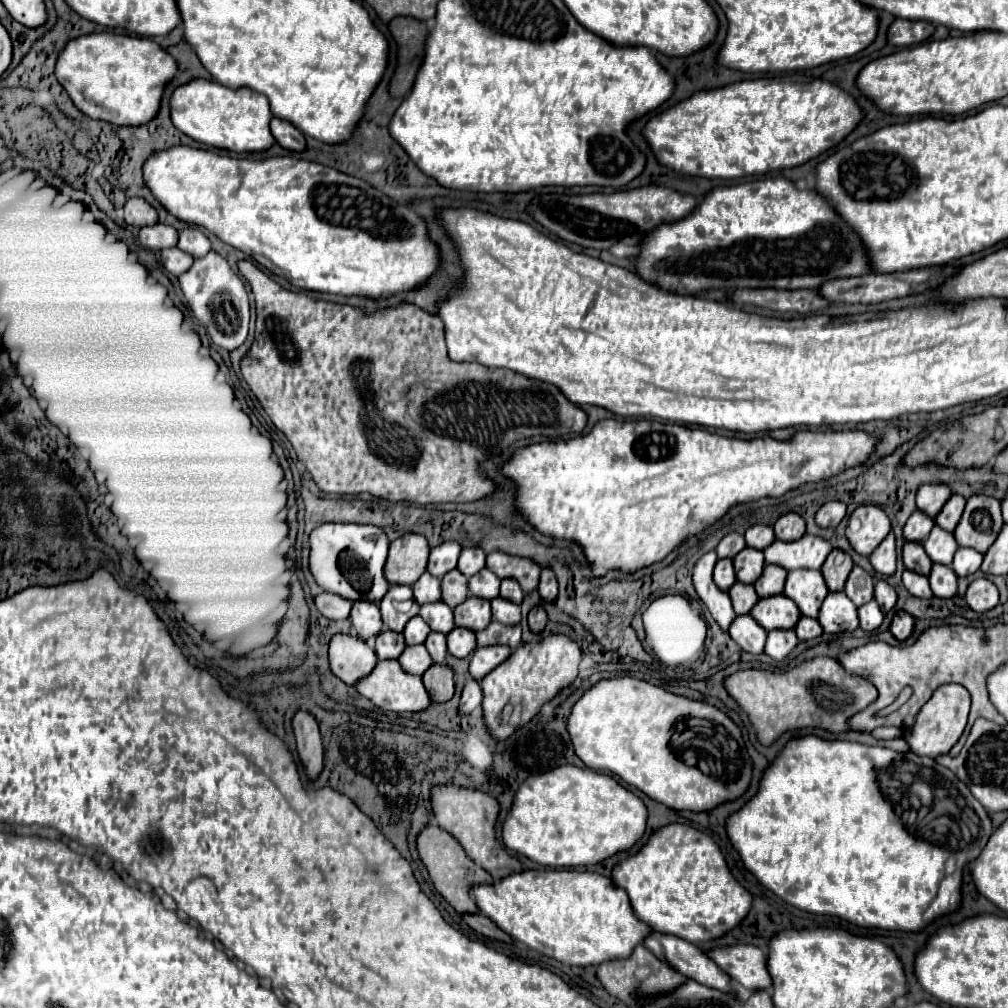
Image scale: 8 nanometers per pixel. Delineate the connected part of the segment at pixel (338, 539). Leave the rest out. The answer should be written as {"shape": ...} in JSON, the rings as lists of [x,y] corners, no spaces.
{"shape":[[[323,523],[309,535],[309,571],[317,585],[329,593],[347,599],[379,601],[387,593],[383,565],[387,559],[389,539],[375,525],[361,523]]]}

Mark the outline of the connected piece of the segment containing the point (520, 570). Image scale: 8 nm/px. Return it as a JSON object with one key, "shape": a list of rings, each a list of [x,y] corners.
{"shape":[[[491,551],[487,555],[487,569],[491,569],[499,579],[513,577],[521,583],[523,593],[531,593],[539,583],[541,567],[527,557],[515,557],[501,551]]]}

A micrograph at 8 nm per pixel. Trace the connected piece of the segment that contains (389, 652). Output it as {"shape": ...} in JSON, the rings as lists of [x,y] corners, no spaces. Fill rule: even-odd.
{"shape":[[[381,631],[375,639],[375,653],[379,659],[397,659],[405,647],[405,639],[395,631]]]}

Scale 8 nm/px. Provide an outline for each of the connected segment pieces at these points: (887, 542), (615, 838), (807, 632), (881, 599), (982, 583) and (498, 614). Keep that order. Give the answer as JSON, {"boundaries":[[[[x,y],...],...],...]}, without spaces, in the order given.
{"boundaries":[[[[889,531],[889,535],[879,543],[879,547],[869,555],[871,565],[875,567],[875,571],[883,573],[883,575],[893,575],[895,573],[895,535],[893,531]]],[[[561,765],[545,773],[529,775],[515,791],[509,813],[503,821],[501,835],[507,849],[529,857],[547,867],[577,867],[577,865],[593,865],[603,859],[615,855],[617,851],[627,851],[643,833],[647,823],[647,809],[643,801],[619,785],[611,775],[581,769],[575,765]]],[[[801,615],[801,619],[795,625],[795,633],[799,639],[813,639],[813,637],[819,637],[823,633],[823,629],[821,629],[817,619]]],[[[879,579],[879,581],[875,583],[875,601],[879,603],[881,611],[883,611],[883,613],[887,613],[887,611],[891,611],[891,609],[895,607],[897,593],[895,593],[895,589],[893,589],[887,581]]],[[[979,577],[969,583],[965,599],[973,611],[983,613],[983,611],[993,609],[999,603],[999,591],[987,577]]],[[[495,597],[491,599],[491,609],[493,609],[493,619],[505,625],[515,625],[521,619],[521,607],[509,599]]]]}

